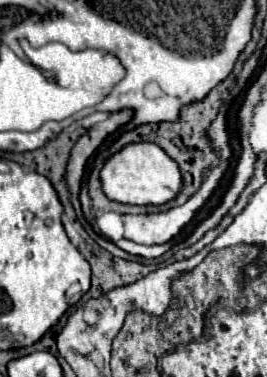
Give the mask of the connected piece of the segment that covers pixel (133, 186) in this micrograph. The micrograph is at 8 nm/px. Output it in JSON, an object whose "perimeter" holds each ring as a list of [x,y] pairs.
{"perimeter":[[[151,142],[127,144],[121,152],[111,156],[101,170],[101,182],[103,182],[103,192],[111,200],[135,206],[167,204],[175,200],[185,186],[179,164],[167,152],[163,152],[163,148]]]}

